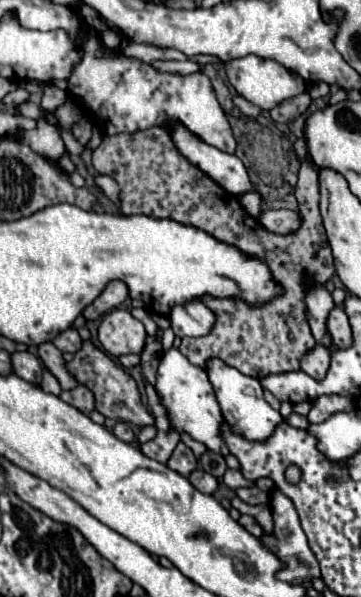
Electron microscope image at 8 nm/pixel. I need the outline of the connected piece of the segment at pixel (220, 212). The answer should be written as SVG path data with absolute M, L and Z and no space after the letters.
M150 127L138 133L106 135L92 153L92 165L98 173L110 175L120 185L122 215L174 219L184 225L204 229L218 241L234 245L246 255L262 257L270 265L274 279L284 287L284 295L262 307L248 307L238 299L202 297L202 303L214 311L216 325L206 337L182 339L180 353L192 365L206 367L208 359L218 357L226 365L236 367L240 373L254 379L262 379L270 373L300 371L300 359L316 345L306 321L306 289L310 283L326 285L326 281L330 281L336 273L332 249L318 211L318 171L310 155L306 155L302 161L296 183L302 225L290 235L274 235L260 227L260 223L244 211L238 197L226 193L218 183L206 177L206 173L202 173L174 149L170 135L162 127Z

